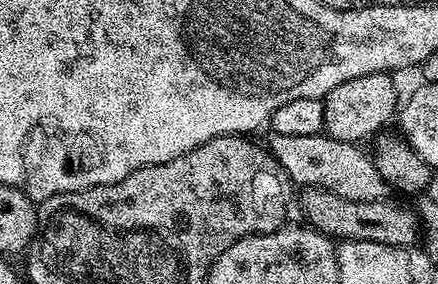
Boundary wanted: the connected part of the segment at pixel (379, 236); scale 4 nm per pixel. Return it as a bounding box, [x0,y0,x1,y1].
[301,187,420,249]

